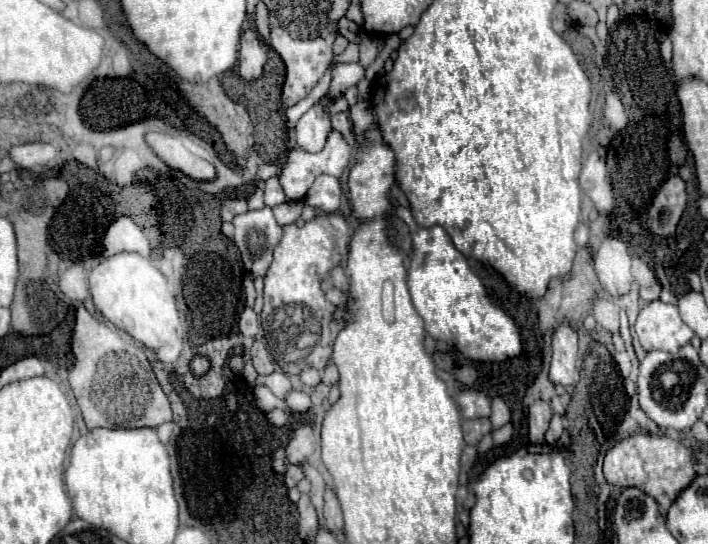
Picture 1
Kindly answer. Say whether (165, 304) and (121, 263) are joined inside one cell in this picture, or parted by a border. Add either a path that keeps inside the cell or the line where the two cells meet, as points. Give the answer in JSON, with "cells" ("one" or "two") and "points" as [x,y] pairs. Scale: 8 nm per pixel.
{"cells":"one","points":[[139,284]]}

